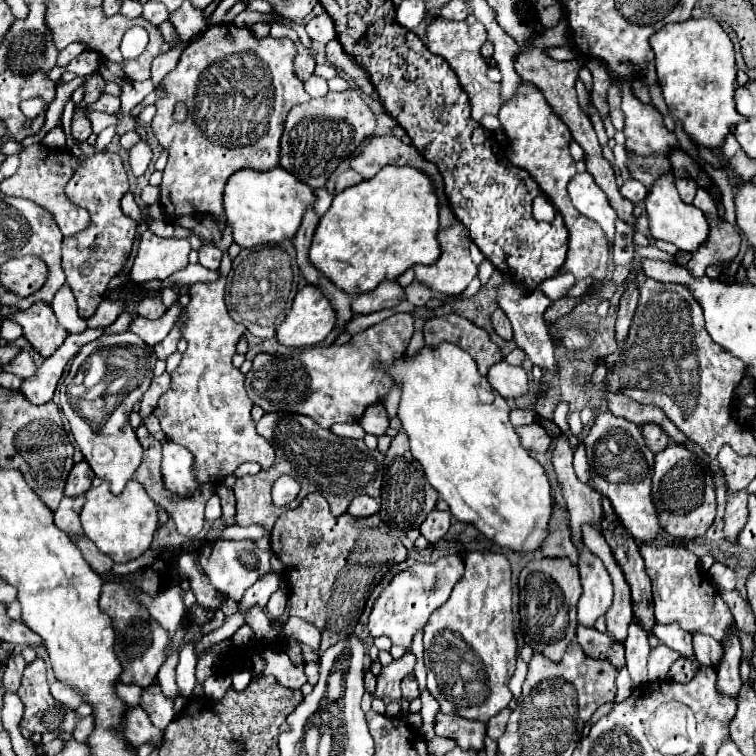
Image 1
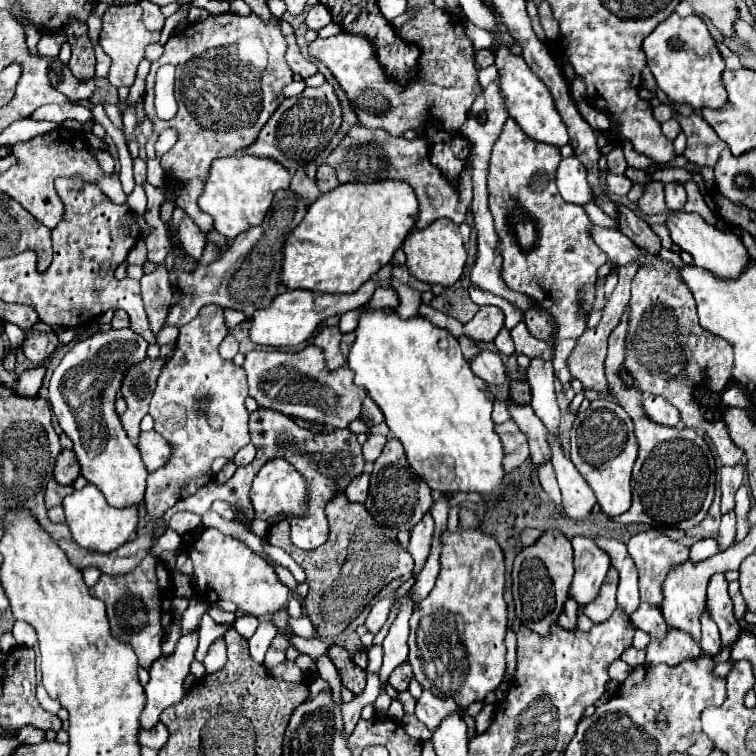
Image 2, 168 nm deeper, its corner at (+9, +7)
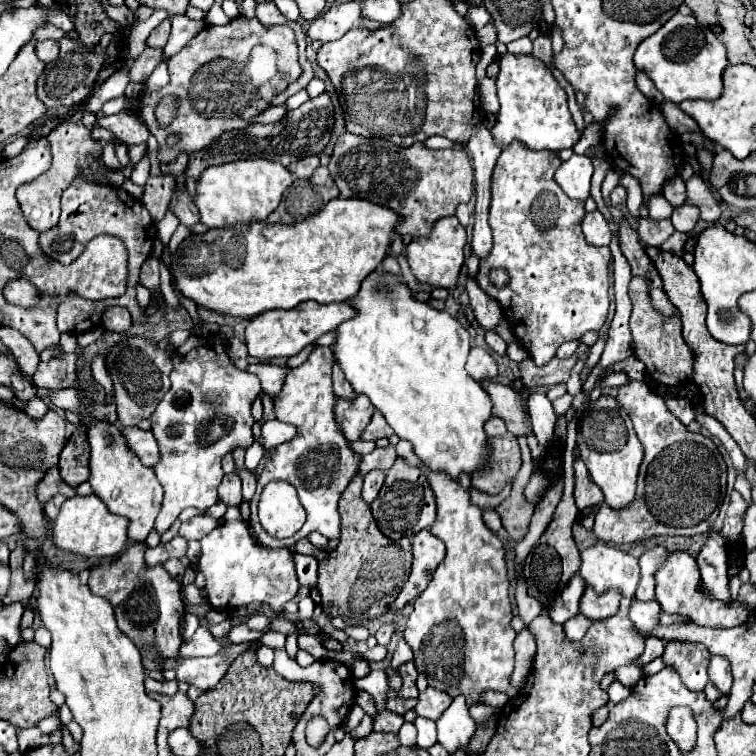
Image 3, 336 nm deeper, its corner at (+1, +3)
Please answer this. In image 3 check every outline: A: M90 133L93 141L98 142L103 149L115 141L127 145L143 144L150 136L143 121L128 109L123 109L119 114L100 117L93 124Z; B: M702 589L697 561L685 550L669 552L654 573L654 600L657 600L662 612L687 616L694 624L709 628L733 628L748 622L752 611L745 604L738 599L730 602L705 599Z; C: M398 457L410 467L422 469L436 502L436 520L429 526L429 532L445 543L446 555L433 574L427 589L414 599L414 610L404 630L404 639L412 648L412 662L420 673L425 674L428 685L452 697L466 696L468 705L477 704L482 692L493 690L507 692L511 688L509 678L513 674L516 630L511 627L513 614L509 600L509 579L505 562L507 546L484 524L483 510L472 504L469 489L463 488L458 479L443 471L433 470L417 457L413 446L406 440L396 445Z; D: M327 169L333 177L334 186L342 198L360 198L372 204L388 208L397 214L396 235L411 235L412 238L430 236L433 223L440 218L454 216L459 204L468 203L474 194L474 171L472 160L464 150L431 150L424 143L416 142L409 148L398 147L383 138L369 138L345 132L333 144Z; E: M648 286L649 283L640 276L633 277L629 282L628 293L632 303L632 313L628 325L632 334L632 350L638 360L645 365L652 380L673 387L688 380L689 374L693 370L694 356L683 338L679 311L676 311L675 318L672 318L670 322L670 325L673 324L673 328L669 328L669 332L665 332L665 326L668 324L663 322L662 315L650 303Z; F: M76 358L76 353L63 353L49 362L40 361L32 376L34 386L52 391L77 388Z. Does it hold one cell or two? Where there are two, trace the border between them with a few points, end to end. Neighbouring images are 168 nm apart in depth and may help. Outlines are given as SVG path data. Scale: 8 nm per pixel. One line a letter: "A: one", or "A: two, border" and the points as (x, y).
A: two, border (96, 122), (108, 129), (116, 140)
B: one
C: one
D: one
E: one
F: one

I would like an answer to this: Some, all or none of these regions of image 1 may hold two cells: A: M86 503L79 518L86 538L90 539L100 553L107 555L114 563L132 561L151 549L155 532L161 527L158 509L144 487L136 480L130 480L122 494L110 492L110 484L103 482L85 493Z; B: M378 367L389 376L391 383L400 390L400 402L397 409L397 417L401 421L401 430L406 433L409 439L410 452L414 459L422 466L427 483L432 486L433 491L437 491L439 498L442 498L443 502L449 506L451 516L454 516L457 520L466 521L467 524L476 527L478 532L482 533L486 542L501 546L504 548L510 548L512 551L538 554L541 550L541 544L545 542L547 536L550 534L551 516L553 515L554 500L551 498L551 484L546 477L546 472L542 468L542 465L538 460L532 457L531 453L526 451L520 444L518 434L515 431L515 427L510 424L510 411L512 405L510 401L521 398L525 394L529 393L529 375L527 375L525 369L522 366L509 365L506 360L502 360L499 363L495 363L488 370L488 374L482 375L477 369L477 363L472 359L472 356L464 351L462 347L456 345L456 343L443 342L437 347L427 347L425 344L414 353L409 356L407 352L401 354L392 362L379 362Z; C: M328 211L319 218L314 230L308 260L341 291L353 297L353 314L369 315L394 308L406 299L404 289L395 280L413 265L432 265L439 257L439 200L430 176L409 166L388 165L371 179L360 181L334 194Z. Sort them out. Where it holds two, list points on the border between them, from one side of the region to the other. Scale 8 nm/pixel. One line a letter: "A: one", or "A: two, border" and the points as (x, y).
A: one
B: two, border (485, 376), (489, 384), (509, 401)
C: two, border (394, 280), (382, 280), (372, 290), (358, 293), (353, 297)

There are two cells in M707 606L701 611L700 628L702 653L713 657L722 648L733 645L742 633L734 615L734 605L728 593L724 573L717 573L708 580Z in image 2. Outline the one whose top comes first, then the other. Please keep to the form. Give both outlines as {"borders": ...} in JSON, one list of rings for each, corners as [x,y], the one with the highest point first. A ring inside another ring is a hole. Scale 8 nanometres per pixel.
{"borders":[[[[717,573],[708,580],[706,599],[708,610],[720,632],[721,649],[733,645],[742,633],[742,628],[734,615],[724,573]]],[[[703,606],[699,620],[702,635],[702,640],[700,643],[702,653],[704,655],[708,655],[708,657],[713,657],[722,649],[718,626],[713,620],[707,606]]]]}

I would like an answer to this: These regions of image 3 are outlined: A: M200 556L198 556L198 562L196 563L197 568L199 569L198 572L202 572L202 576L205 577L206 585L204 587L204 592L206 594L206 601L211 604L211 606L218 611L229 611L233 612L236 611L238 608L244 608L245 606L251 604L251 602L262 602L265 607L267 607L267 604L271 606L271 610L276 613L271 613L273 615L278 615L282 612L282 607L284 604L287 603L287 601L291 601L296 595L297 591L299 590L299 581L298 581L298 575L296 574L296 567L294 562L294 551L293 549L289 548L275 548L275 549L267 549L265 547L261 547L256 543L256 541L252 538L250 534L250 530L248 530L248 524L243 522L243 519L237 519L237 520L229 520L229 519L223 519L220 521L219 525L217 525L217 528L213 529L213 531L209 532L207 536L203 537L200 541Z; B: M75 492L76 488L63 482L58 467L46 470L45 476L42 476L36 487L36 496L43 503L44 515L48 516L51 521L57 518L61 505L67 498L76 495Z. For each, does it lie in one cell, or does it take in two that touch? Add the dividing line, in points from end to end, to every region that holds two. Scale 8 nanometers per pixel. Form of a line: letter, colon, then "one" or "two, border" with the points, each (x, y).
A: one
B: two, border (67, 497), (61, 494), (54, 494), (43, 503)

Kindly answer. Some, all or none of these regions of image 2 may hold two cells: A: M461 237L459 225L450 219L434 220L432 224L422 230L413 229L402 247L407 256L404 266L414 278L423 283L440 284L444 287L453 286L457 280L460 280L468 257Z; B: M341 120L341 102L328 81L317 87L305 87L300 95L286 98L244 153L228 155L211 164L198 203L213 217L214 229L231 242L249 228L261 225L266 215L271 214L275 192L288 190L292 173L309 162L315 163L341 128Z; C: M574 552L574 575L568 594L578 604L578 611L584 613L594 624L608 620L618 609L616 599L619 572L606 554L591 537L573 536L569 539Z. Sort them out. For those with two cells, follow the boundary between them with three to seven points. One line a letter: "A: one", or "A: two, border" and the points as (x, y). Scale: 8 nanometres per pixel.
A: one
B: two, border (245, 152), (259, 157), (272, 158), (291, 173)
C: two, border (611, 564), (606, 571), (596, 597), (582, 611)

